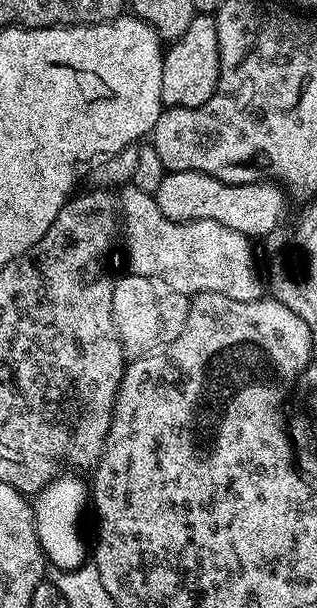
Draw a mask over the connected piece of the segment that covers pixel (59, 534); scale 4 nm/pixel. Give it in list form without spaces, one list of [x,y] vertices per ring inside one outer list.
[[[61,473],[38,492],[34,499],[36,528],[47,562],[53,568],[72,571],[86,562],[84,539],[80,536],[80,514],[90,503],[90,491],[76,473]]]

